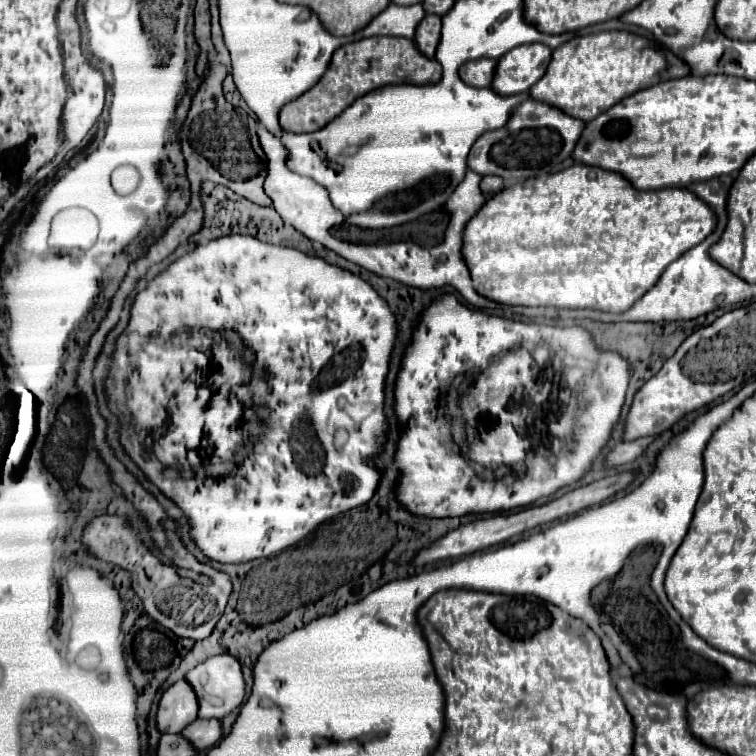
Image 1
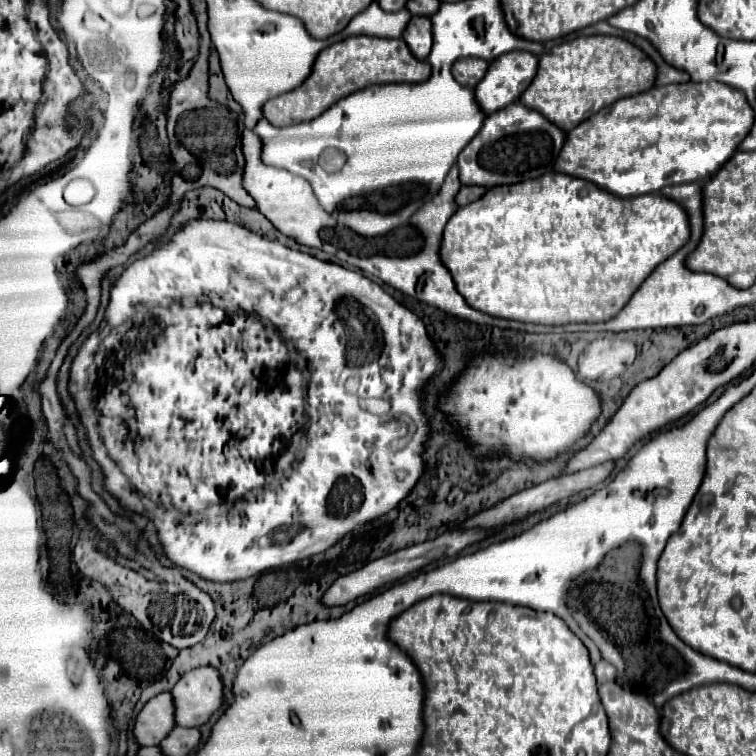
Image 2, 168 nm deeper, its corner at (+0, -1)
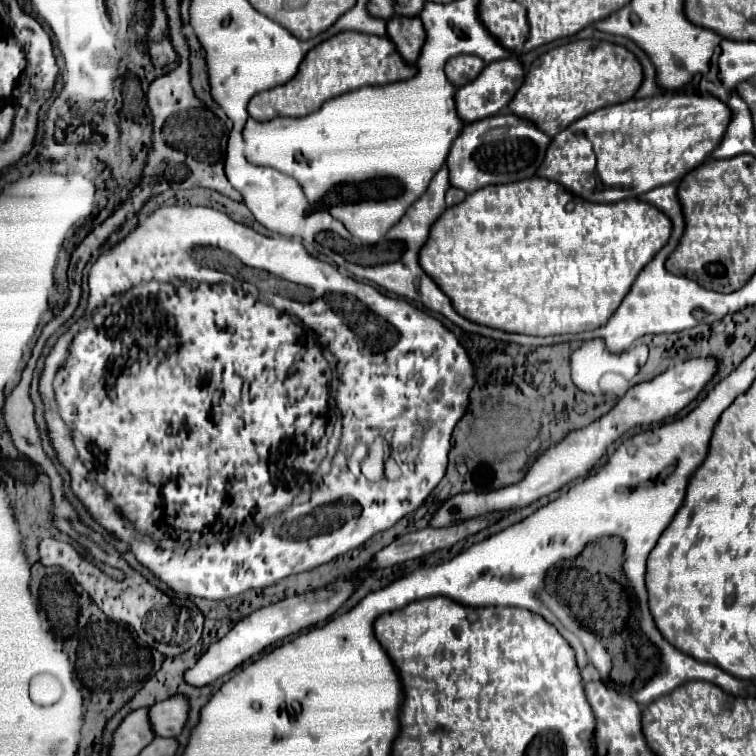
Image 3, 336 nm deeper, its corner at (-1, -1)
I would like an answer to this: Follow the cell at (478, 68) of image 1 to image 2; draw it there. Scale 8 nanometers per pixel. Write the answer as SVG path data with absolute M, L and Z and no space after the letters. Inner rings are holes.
M467 57L467 59L459 59L453 63L453 77L465 85L465 87L475 87L487 73L487 67L489 63L483 61L483 59L477 59L477 57Z

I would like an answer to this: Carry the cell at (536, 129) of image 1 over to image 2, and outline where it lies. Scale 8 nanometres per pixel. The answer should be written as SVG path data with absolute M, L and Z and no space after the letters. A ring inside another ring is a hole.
M515 101L501 111L487 115L483 129L459 153L459 179L463 185L495 187L555 173L555 161L565 137L567 133L547 121L547 117Z

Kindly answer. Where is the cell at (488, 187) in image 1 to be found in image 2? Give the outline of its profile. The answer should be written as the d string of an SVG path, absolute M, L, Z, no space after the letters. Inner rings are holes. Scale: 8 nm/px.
M463 187L459 193L457 193L457 203L459 205L469 205L471 201L479 199L483 195L483 191L487 191L487 187Z

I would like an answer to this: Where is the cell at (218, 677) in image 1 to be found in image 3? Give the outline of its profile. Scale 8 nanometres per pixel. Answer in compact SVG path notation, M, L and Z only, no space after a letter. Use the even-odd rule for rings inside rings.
M174 695L166 701L160 701L150 707L148 717L152 721L152 731L156 737L178 737L186 725L188 699L184 695ZM154 713L158 713L158 729Z

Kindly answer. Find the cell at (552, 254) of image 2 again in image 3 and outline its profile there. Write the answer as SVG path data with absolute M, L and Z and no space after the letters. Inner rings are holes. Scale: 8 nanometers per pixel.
M530 177L524 181L514 181L514 183L504 183L504 185L486 185L484 189L478 189L476 193L466 195L462 203L448 207L430 227L428 239L418 253L418 263L424 269L424 273L430 275L432 281L450 297L456 313L478 325L502 329L508 333L526 333L534 337L584 333L584 331L592 331L604 325L610 319L610 315L618 309L620 301L624 299L624 295L628 293L628 289L632 287L634 279L644 269L644 265L666 245L670 231L672 231L672 223L668 221L668 217L644 201L626 199L618 203L590 203L590 201L584 201L582 197L572 195L568 189L564 189L562 185L554 181Z

